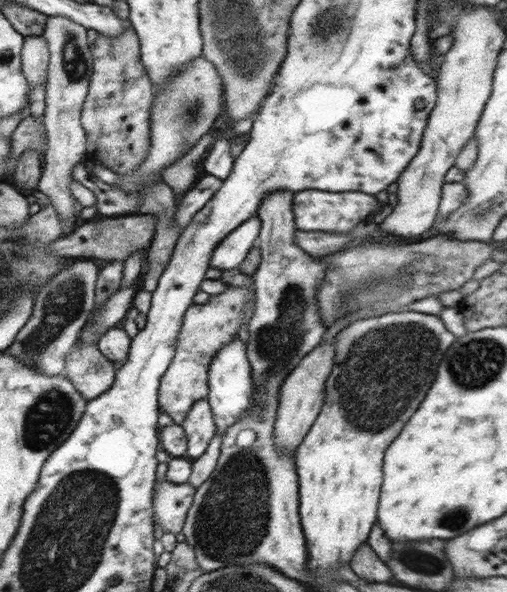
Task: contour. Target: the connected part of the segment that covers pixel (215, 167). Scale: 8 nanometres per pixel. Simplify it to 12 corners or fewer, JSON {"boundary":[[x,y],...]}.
{"boundary":[[231,127],[219,130],[203,163],[207,174],[227,179],[234,159]]}

